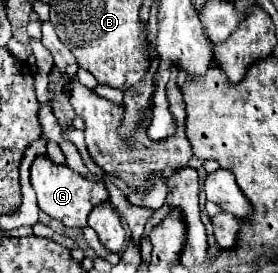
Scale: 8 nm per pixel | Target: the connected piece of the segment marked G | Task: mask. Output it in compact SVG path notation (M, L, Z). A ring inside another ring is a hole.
M39 157L31 165L31 185L37 193L37 203L43 213L51 219L61 221L65 227L79 227L87 225L89 213L99 207L101 203L109 201L109 193L103 183L91 183L67 165L53 165L47 157Z

